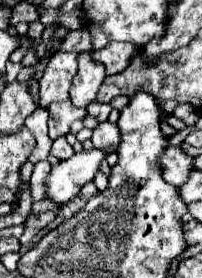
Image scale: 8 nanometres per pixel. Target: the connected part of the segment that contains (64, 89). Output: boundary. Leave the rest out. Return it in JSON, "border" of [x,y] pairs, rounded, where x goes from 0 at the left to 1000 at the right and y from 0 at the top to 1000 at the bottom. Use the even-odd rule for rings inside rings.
{"border":[[[282,187],[243,209],[213,273],[193,281],[193,381],[233,388],[262,367],[342,360],[351,288],[381,266],[381,194]]]}

